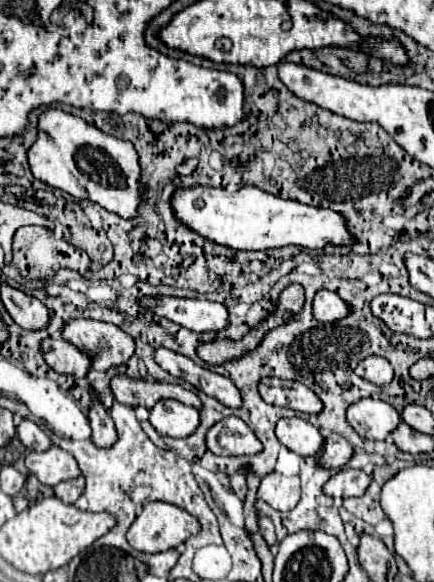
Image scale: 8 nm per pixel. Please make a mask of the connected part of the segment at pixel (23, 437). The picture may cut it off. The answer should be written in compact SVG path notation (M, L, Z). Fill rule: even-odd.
M24 419L18 425L18 437L24 443L24 447L30 451L46 451L52 445L50 437L30 419Z

